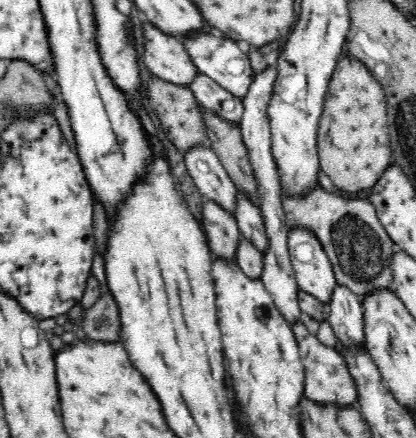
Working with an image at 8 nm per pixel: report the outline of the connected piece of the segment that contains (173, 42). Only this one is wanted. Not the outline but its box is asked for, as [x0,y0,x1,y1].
[143,19,197,86]

